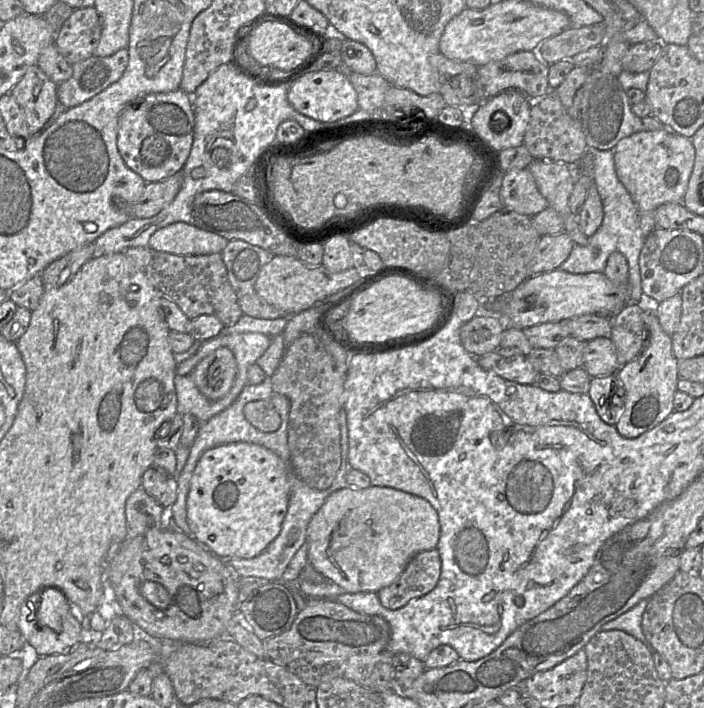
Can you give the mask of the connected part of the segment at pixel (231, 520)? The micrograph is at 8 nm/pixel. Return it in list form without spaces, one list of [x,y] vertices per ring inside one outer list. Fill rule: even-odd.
[[[246,442],[222,444],[206,451],[195,467],[187,497],[187,522],[194,538],[203,545],[203,547],[221,559],[251,559],[261,554],[280,533],[283,520],[288,510],[291,473],[290,458],[289,463],[285,462],[273,451],[257,444]]]

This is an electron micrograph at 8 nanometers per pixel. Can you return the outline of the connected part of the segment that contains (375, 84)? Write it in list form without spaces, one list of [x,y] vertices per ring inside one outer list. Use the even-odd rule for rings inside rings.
[[[343,61],[341,68],[336,69],[341,69],[354,87],[359,109],[374,111],[382,106],[390,84],[379,73],[359,74],[343,65]]]

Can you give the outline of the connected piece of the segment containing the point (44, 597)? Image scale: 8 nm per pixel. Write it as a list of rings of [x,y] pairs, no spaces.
[[[55,586],[39,591],[38,621],[59,633],[62,630],[62,605],[67,603],[66,593]]]

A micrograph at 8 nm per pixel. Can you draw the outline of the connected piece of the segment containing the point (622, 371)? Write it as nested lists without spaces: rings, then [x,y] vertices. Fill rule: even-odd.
[[[649,302],[644,313],[648,328],[647,343],[638,357],[621,365],[617,371],[624,399],[620,417],[615,424],[619,434],[625,438],[636,438],[654,428],[674,411],[673,400],[677,390],[678,360],[673,354],[671,336],[664,332]]]

